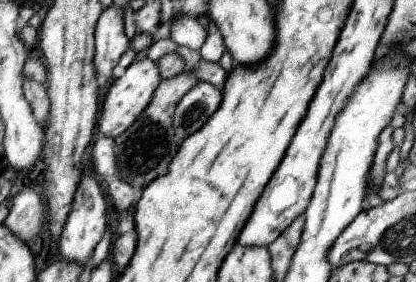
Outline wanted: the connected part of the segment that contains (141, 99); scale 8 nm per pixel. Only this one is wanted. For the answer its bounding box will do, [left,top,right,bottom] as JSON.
[96,57,162,140]

